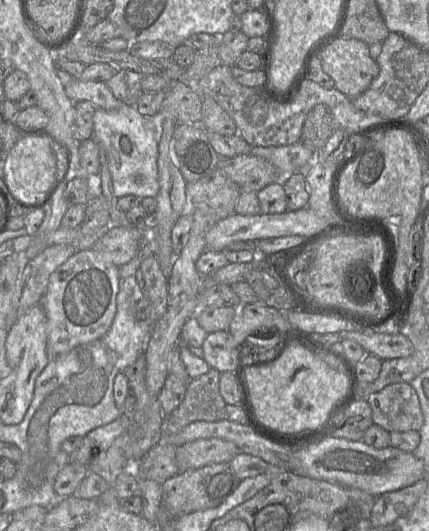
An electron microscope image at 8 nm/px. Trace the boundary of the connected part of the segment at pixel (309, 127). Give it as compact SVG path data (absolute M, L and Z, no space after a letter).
M326 104L314 106L304 121L300 142L309 150L319 150L325 146L333 133L333 116Z

